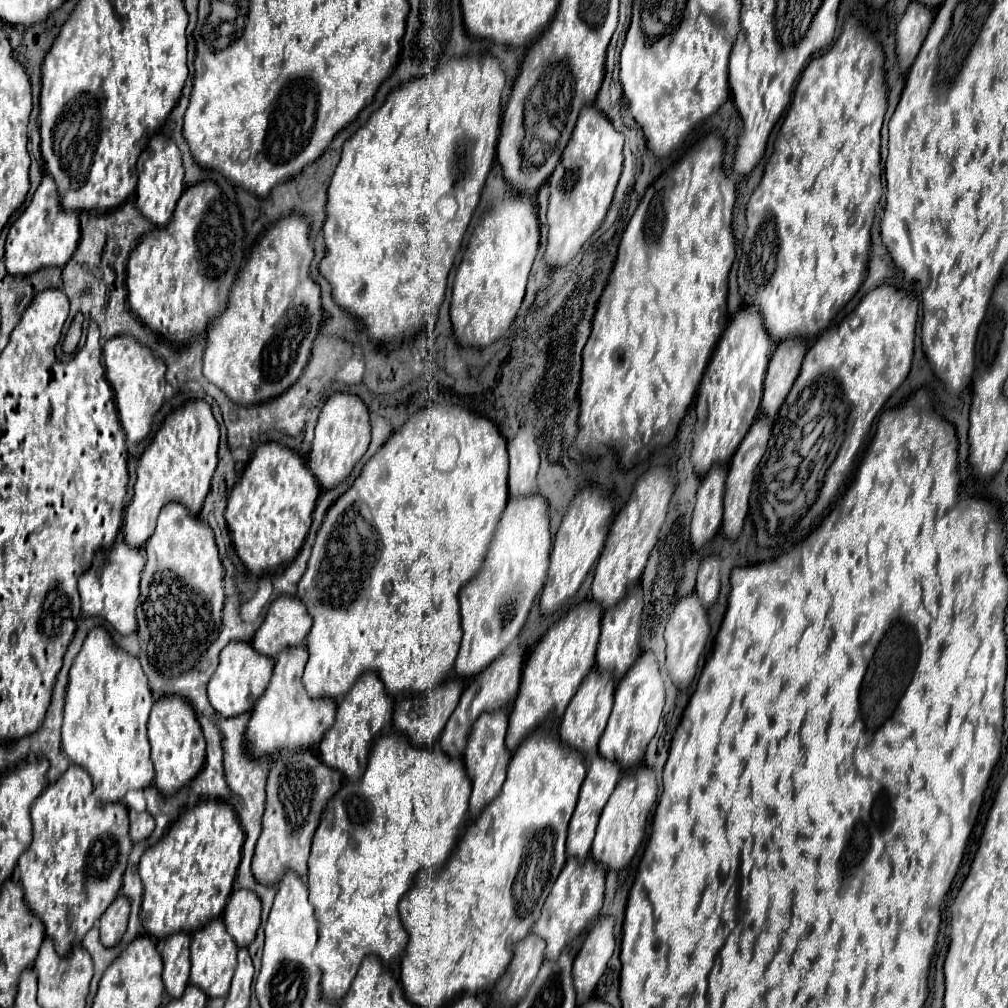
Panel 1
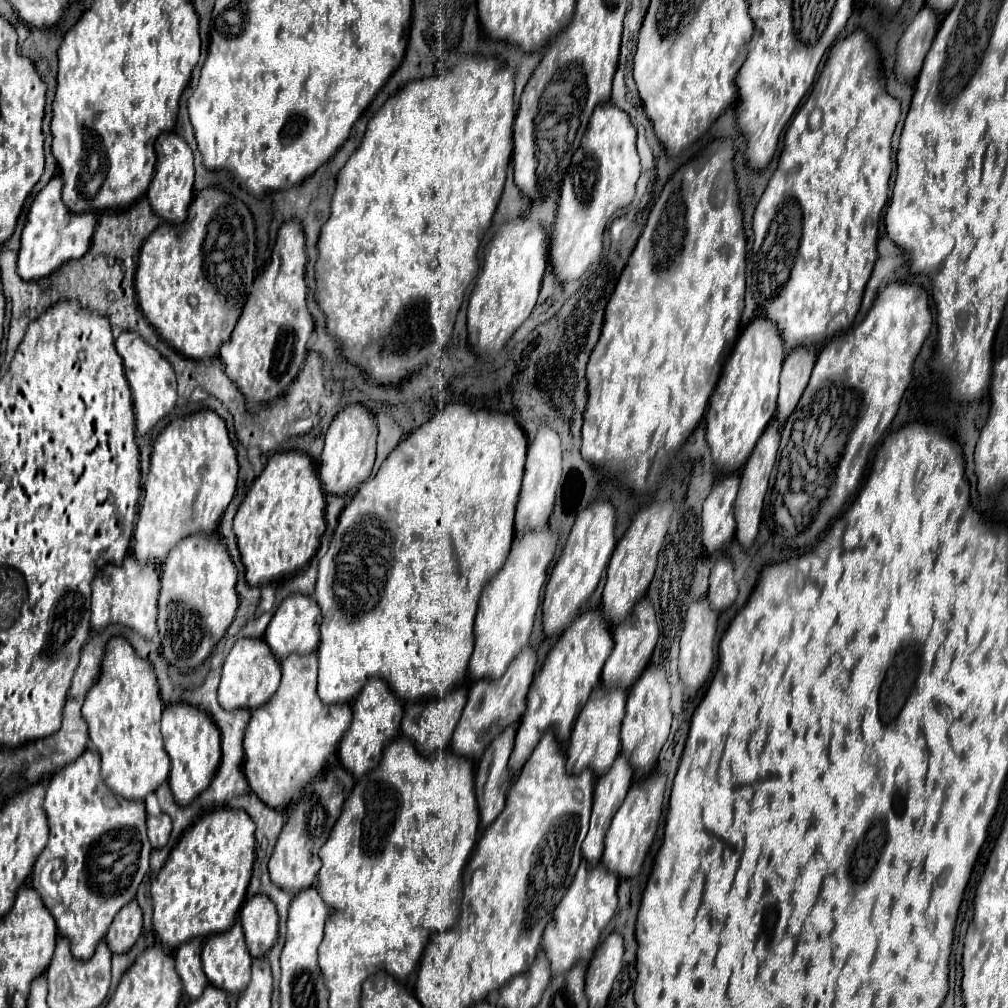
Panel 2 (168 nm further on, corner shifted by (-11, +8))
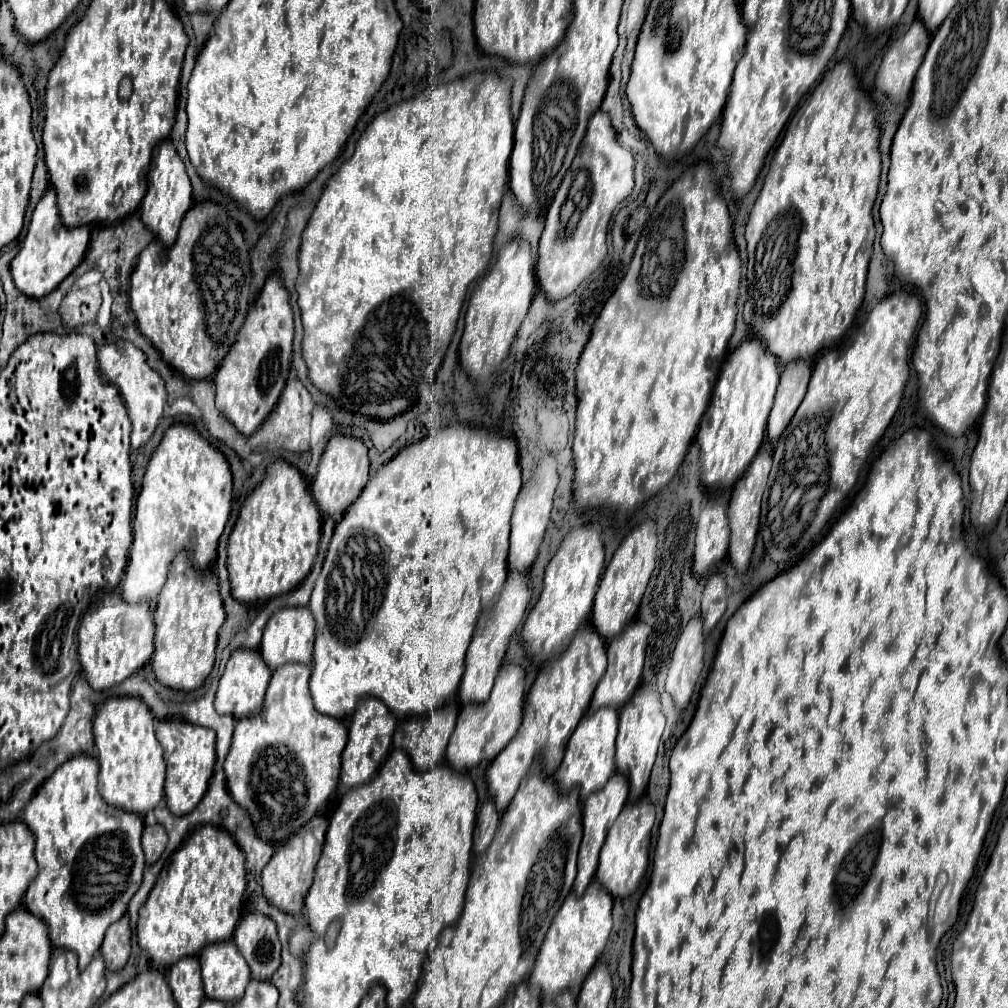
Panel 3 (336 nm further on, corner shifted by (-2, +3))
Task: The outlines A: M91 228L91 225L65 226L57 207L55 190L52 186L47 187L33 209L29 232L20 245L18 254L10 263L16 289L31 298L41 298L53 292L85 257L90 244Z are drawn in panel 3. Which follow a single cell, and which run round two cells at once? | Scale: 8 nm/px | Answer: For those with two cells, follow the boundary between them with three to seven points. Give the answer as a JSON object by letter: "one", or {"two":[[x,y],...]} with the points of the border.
{"A":"one"}

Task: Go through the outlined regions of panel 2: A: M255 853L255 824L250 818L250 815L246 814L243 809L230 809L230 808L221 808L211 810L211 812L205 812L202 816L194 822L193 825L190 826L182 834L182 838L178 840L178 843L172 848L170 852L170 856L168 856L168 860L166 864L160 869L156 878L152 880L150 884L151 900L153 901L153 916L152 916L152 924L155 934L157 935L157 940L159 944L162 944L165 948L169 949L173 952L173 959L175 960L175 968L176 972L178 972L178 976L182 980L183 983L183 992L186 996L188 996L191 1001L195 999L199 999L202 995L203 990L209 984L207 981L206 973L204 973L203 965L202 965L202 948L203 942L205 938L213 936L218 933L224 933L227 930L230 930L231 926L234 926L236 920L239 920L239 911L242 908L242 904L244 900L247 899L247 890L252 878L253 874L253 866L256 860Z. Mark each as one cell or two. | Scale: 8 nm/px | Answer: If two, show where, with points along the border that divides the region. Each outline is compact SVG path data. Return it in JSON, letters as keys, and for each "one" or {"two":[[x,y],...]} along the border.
{"A":{"two":[[203,940],[200,937],[191,938],[173,952]]}}

